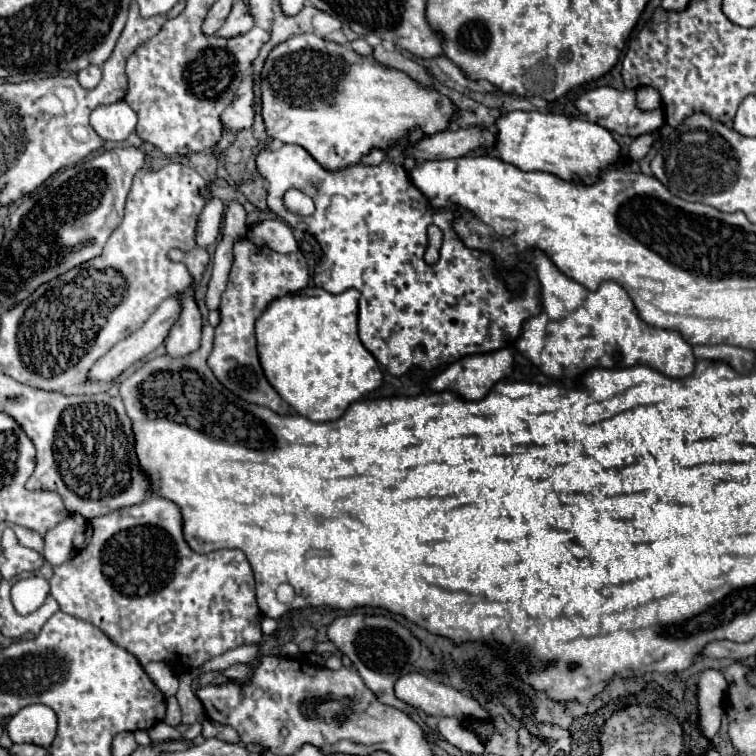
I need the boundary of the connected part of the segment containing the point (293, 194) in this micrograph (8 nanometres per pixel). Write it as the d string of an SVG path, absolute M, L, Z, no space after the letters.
M290 188L284 194L284 206L290 212L300 214L300 216L310 216L314 212L314 202L306 194L302 194L300 190L294 190L294 188Z

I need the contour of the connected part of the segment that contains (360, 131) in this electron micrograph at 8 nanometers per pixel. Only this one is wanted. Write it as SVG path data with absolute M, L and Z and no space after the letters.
M300 34L278 44L262 70L262 116L268 136L306 148L330 172L360 164L358 158L374 146L394 148L416 128L424 134L444 132L456 110L448 96L424 88L402 70L390 70L316 34Z

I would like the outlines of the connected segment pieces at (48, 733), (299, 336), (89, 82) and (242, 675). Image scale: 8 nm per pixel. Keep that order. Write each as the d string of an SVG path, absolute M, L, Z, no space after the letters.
M32 704L16 712L6 728L14 744L30 742L48 748L56 736L56 714L44 704Z
M304 288L302 292L272 300L256 320L258 354L268 382L276 388L284 402L314 422L340 418L348 404L360 400L382 384L382 370L376 358L362 346L358 338L358 298L358 290L330 294L322 288Z
M88 66L88 68L84 68L84 70L78 72L78 82L86 90L96 88L98 82L100 82L100 78L102 78L102 72L100 72L98 66Z
M236 664L236 666L230 666L224 674L226 674L230 680L248 680L248 676L252 674L252 668L246 666L246 664Z

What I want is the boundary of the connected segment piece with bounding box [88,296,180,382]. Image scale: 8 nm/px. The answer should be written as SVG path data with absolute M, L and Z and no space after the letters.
M170 296L168 300L164 300L164 302L158 306L158 310L148 318L148 322L146 322L140 330L136 330L136 332L134 332L132 336L128 336L126 340L118 342L112 350L108 350L108 352L90 368L88 380L90 380L90 382L110 382L110 380L120 378L130 366L134 366L136 362L144 360L150 352L154 352L154 350L166 340L166 336L168 336L172 324L178 320L178 314L180 314L180 304L176 302L174 296Z

